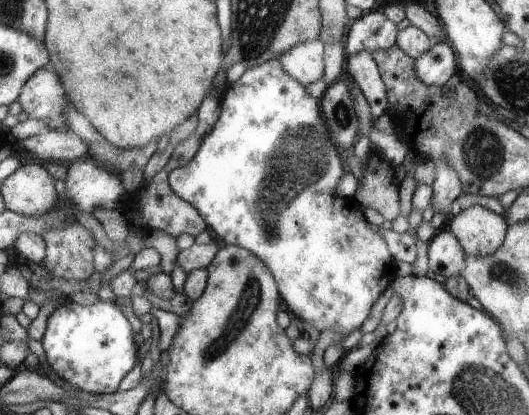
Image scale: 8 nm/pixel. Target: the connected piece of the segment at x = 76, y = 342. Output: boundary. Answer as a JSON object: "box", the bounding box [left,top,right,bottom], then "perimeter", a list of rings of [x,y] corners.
{"box":[41,299,136,393],"perimeter":[[[68,299],[54,307],[47,318],[46,331],[41,339],[42,347],[46,353],[46,359],[56,376],[66,381],[72,388],[81,392],[114,393],[118,389],[118,383],[126,377],[126,373],[136,365],[136,345],[132,339],[132,327],[128,319],[118,309],[116,301],[103,301],[98,299],[92,304],[84,305],[74,303]]]}

